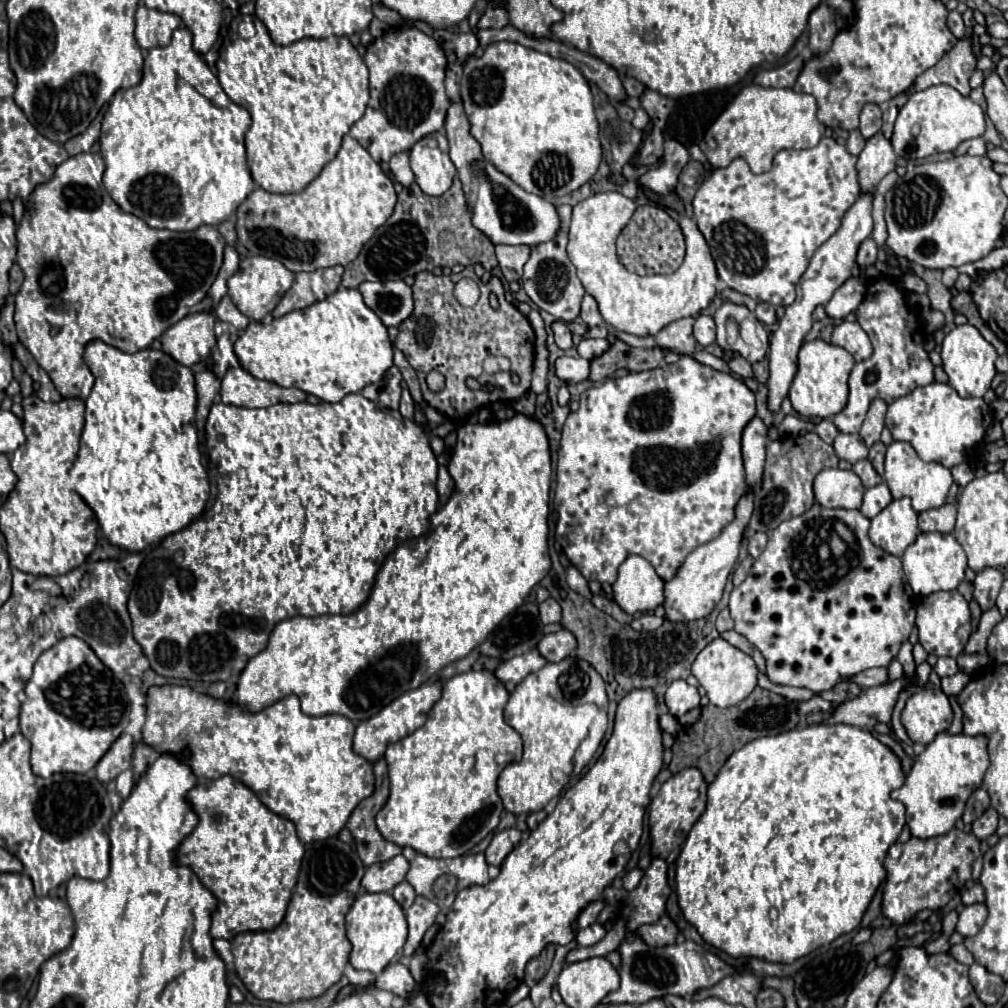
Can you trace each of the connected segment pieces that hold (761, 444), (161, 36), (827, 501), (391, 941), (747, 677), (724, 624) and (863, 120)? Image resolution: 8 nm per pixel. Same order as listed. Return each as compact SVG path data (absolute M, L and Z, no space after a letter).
M754 417L742 433L742 457L744 457L744 469L746 469L746 483L748 485L760 485L762 471L764 471L764 459L766 459L766 445L768 445L768 427L762 419Z
M144 5L136 11L136 41L142 49L168 45L176 27L180 27L178 15L148 9Z
M824 469L814 479L814 495L822 507L860 509L864 485L854 471Z
M360 893L346 915L346 933L352 943L350 963L356 969L380 973L396 957L406 943L406 917L398 901L390 893Z
M722 637L714 639L708 643L692 663L692 675L698 679L698 683L706 689L706 695L712 705L716 707L732 707L744 701L756 687L756 677L758 677L758 667L752 661L750 655L742 653L740 649L732 647L728 641Z
M722 609L722 611L718 613L718 617L716 617L716 629L718 629L720 633L724 633L724 631L732 629L732 625L734 625L734 621L732 621L728 609Z
M868 103L860 113L860 133L864 139L870 139L882 127L882 113L876 103Z

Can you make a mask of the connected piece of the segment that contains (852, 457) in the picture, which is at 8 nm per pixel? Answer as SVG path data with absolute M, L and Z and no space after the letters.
M840 433L834 441L834 451L840 459L846 459L850 463L856 463L860 459L868 457L868 447L862 445L862 437L860 435L846 435Z

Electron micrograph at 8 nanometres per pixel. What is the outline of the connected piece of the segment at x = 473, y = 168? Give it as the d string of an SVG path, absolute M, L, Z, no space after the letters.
M444 29L436 31L434 37L444 43L446 47L452 47L458 55L458 61L454 65L450 65L448 73L446 73L446 91L448 91L448 97L452 99L452 105L448 109L448 115L446 115L446 135L448 135L448 143L450 143L450 159L452 163L456 165L458 169L458 177L464 185L464 195L466 195L466 205L468 205L468 211L472 215L472 223L476 229L480 229L494 245L528 245L528 247L536 247L540 243L546 243L550 239L554 239L558 233L560 233L560 215L556 211L556 207L534 195L534 193L526 193L520 185L516 185L508 175L504 175L502 171L498 171L480 151L480 143L470 135L470 123L468 123L468 117L464 113L464 107L462 103L458 103L460 99L460 91L458 91L458 83L460 83L460 77L462 77L462 63L478 49L478 39L474 33L448 33Z

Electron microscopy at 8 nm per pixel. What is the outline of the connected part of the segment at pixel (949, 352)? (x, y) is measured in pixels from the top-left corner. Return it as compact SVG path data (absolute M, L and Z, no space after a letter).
M966 323L966 325L958 325L954 327L942 343L942 363L944 363L944 371L950 377L950 385L960 393L960 397L984 397L984 393L990 389L992 379L996 377L996 365L994 361L998 359L998 353L994 349L992 343L988 343L982 333Z

